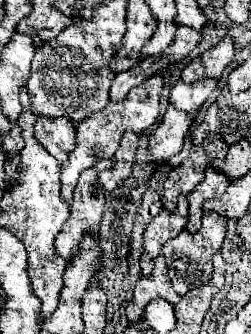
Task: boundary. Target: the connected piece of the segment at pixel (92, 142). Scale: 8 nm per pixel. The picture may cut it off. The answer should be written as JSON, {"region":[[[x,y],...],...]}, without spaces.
{"region":[[[159,74],[147,78],[141,86],[131,88],[129,94],[125,96],[123,102],[109,102],[101,112],[95,112],[93,116],[85,118],[77,126],[77,144],[75,150],[71,152],[69,160],[61,164],[61,194],[67,202],[71,202],[73,190],[77,186],[79,174],[99,162],[99,158],[111,158],[117,152],[117,144],[121,142],[123,132],[133,130],[133,132],[143,132],[149,126],[153,126],[159,118],[159,94],[163,88],[163,80]]]}

